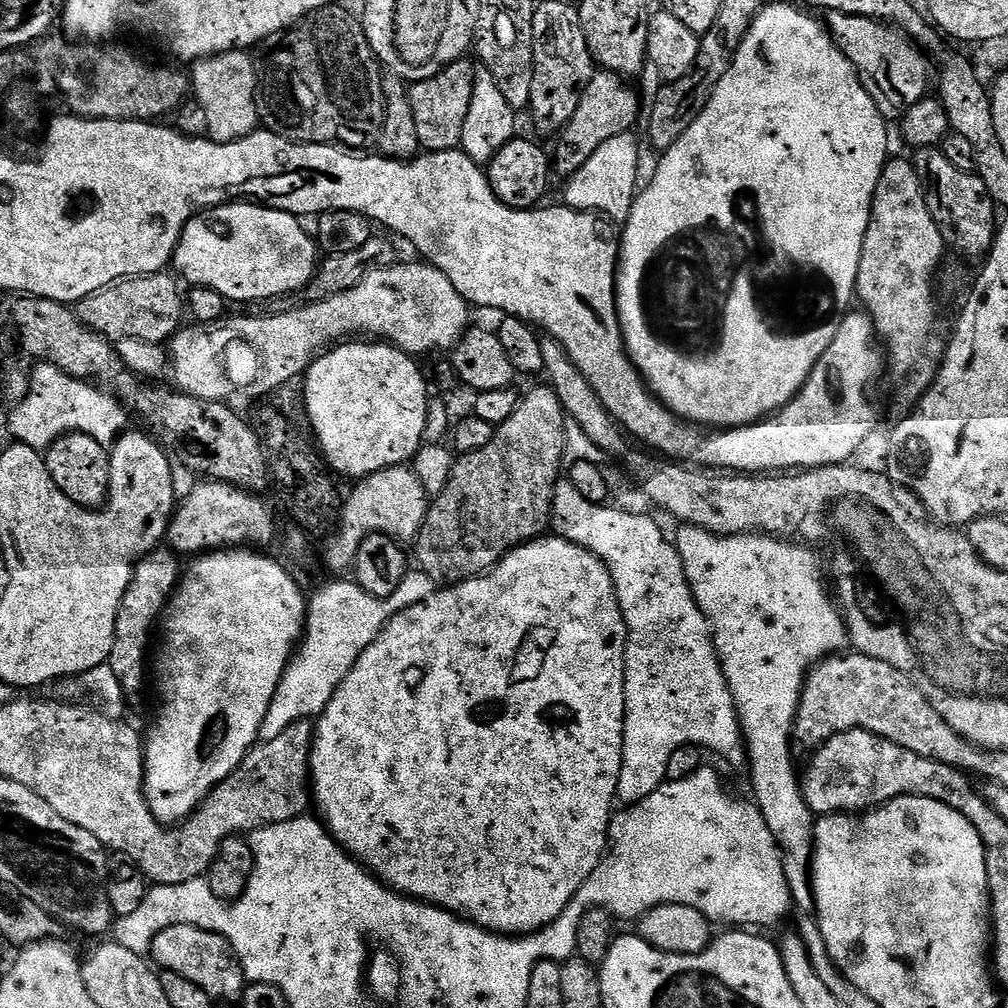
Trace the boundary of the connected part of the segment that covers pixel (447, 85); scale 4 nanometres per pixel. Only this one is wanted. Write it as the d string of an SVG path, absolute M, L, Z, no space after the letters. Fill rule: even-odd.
M461 58L442 69L434 78L415 81L407 89L414 110L414 126L418 126L421 149L428 152L450 152L460 148L462 126L466 126L466 110L470 110L472 83L477 69L468 58Z

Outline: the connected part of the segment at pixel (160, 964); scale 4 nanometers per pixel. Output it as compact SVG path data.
M170 924L152 939L150 956L157 969L182 974L182 978L190 978L190 982L206 990L206 994L212 997L213 1001L239 1001L243 997L246 977L240 968L240 961L236 959L232 945L214 930L207 927L195 928L189 924Z

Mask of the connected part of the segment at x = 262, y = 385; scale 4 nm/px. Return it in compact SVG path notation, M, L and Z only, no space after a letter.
M397 262L389 268L376 268L373 272L364 273L364 277L358 281L355 286L345 292L334 292L324 297L323 300L308 302L305 308L302 306L289 307L287 310L281 310L277 316L232 316L221 318L207 328L204 326L195 326L196 328L181 327L170 340L171 355L174 357L174 368L176 364L176 380L181 384L183 391L189 396L195 396L197 400L219 400L221 402L231 401L231 396L268 396L271 392L279 390L283 384L288 384L292 379L303 377L304 373L312 365L312 361L317 356L328 351L329 348L341 343L351 341L353 338L375 338L380 342L387 342L400 348L413 358L420 358L423 352L432 352L435 348L445 348L451 350L460 342L461 336L468 331L470 321L468 321L468 311L470 305L464 299L462 294L458 294L458 290L454 290L454 286L450 282L450 278L446 278L446 274L442 274L438 269L432 267L427 262L419 262L420 264L404 264Z

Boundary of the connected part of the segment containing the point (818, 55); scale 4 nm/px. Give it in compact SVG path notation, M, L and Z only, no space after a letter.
M769 3L761 8L760 13L756 15L748 31L748 37L742 42L740 53L734 58L730 70L726 70L722 82L718 82L718 86L712 92L711 98L708 99L708 105L698 114L698 118L690 126L690 130L686 130L686 134L682 134L682 138L678 138L678 142L674 142L674 146L663 149L661 156L664 157L661 158L660 165L657 166L656 173L653 174L652 181L648 184L648 189L645 192L643 189L632 202L632 213L628 215L628 219L623 225L623 228L625 227L624 236L622 235L620 240L620 258L616 273L616 310L620 313L620 327L624 330L624 345L628 348L628 354L632 357L632 363L635 364L640 375L644 377L654 395L670 409L673 416L679 416L681 420L691 422L697 426L711 426L716 430L743 428L763 421L765 418L779 412L787 404L792 403L796 399L797 394L804 389L804 383L810 379L813 370L816 369L816 364L826 354L826 350L832 345L836 337L836 329L838 327L836 304L840 308L845 307L844 309L847 309L849 307L847 304L851 300L854 300L856 296L858 266L862 258L864 239L866 238L866 230L870 222L870 214L872 213L874 190L878 186L878 178L882 174L885 164L890 159L887 128L889 125L886 123L886 118L880 113L878 106L872 101L870 94L862 86L854 66L848 61L846 54L842 54L842 50L832 38L832 33L828 31L821 21L819 24L814 17L807 16L807 14L812 14L805 11L803 7L800 9L795 8L792 4L771 4Z

